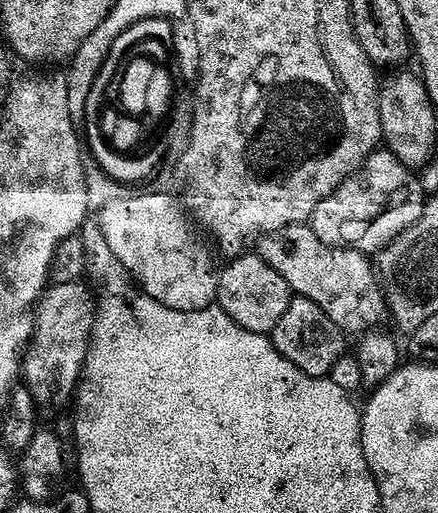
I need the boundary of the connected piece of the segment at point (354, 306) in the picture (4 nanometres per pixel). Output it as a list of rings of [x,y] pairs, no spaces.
[[[307,224],[287,226],[274,236],[264,237],[258,246],[259,257],[266,260],[269,268],[273,268],[285,284],[289,284],[292,295],[313,300],[313,304],[317,304],[317,308],[321,308],[344,335],[362,336],[374,331],[378,322],[388,317],[389,302],[380,275],[372,259],[360,250],[325,244],[317,240]]]

